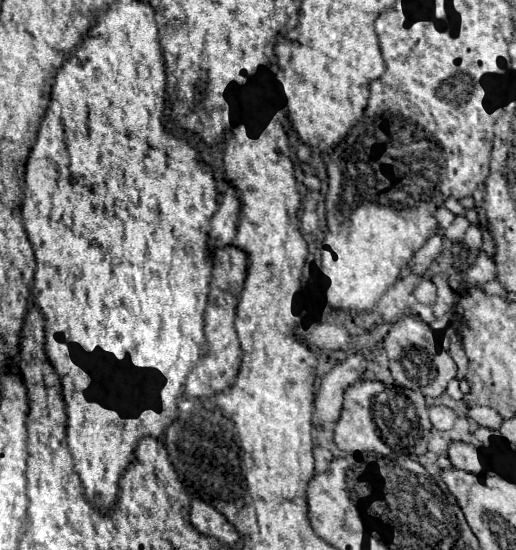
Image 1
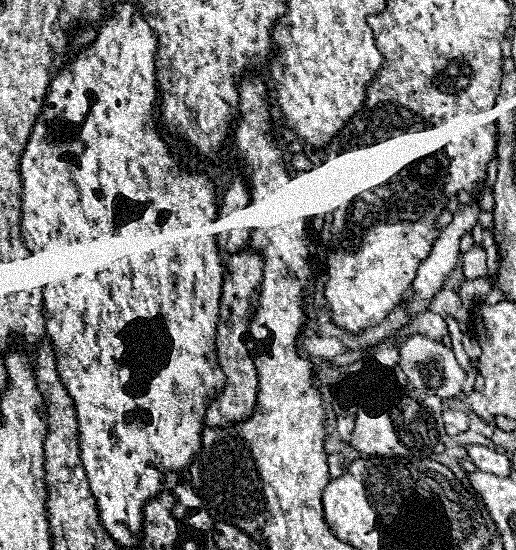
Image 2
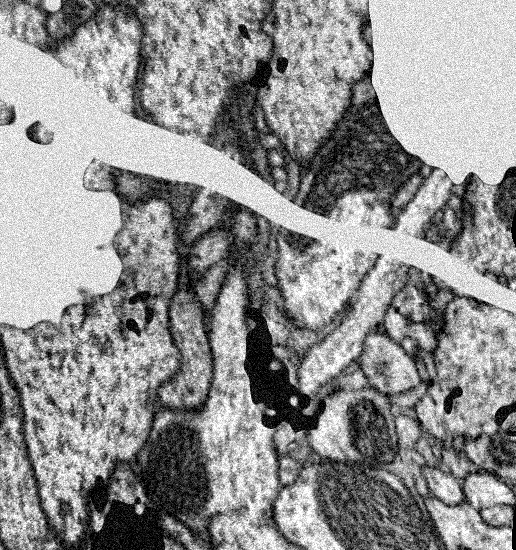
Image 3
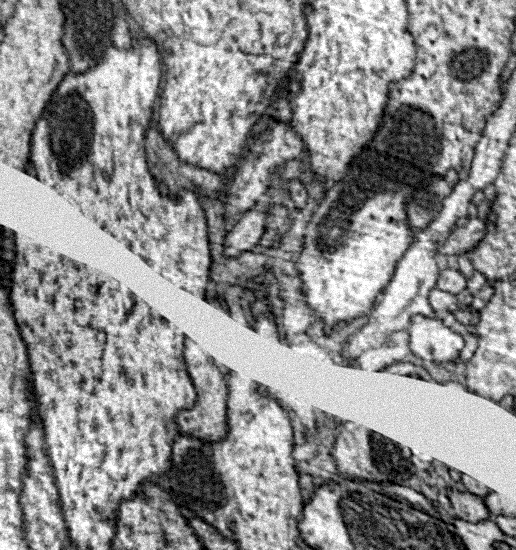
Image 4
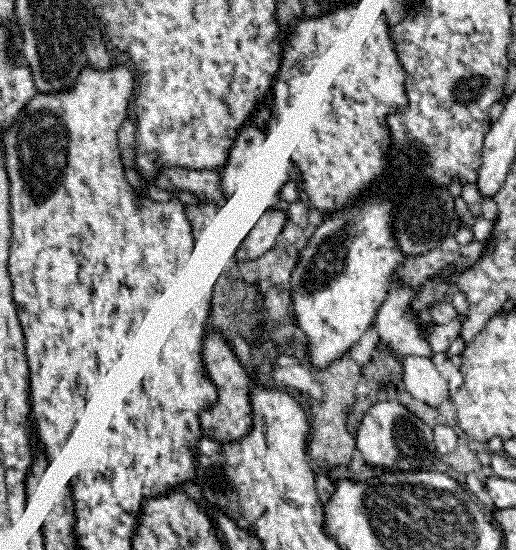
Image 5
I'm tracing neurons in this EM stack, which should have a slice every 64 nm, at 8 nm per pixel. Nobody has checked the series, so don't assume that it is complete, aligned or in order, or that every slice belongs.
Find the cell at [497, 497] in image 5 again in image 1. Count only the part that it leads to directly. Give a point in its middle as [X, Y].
[465, 457]

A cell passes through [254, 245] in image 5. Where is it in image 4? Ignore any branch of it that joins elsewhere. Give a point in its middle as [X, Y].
[246, 234]

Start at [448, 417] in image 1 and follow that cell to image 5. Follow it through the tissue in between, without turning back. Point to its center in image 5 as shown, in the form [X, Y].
[445, 439]

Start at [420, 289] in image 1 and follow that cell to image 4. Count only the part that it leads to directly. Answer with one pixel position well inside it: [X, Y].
[452, 282]

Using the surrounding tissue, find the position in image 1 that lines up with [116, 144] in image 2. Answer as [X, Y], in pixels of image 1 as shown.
[118, 143]

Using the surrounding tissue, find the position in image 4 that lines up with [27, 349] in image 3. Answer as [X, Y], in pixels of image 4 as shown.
[53, 350]

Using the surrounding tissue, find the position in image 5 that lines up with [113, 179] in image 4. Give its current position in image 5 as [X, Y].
[89, 184]

